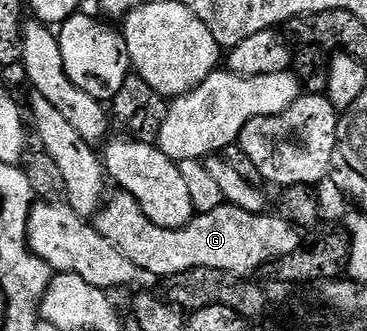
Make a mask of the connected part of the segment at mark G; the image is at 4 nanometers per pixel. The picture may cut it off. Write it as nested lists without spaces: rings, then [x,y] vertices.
[[[116,190],[114,194],[112,199],[110,196],[104,202],[99,214],[94,216],[93,225],[101,233],[101,237],[105,237],[105,241],[112,243],[121,253],[125,253],[125,257],[129,257],[129,261],[133,261],[133,265],[140,272],[148,271],[151,275],[166,277],[185,273],[189,269],[204,267],[205,269],[227,270],[235,275],[247,277],[251,275],[250,271],[255,271],[266,263],[267,266],[274,264],[275,260],[293,253],[301,245],[300,228],[293,226],[289,221],[280,219],[275,213],[254,215],[245,213],[245,209],[240,207],[224,205],[204,215],[196,214],[190,223],[174,231],[165,229],[161,225],[153,225],[153,221],[145,217],[139,202],[127,191]]]

